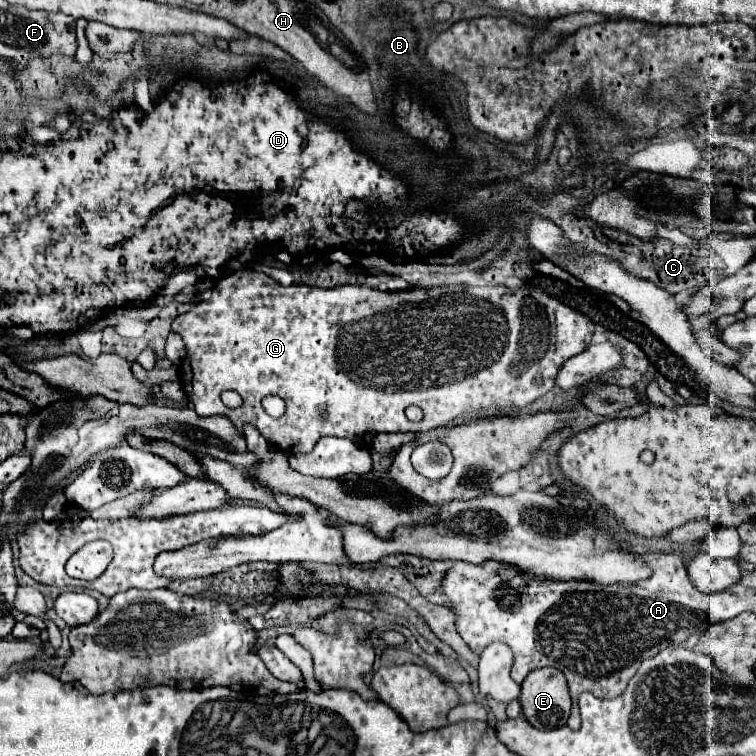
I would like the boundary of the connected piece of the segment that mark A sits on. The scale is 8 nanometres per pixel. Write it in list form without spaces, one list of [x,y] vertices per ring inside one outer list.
[[[643,554],[643,564],[651,568],[651,576],[645,578],[645,580],[637,580],[637,582],[629,582],[625,584],[625,590],[615,590],[615,592],[607,592],[605,586],[597,584],[597,582],[587,582],[587,580],[553,580],[553,578],[535,578],[533,574],[529,572],[521,572],[521,568],[513,566],[513,564],[505,564],[505,562],[495,562],[495,560],[489,560],[489,562],[483,562],[483,564],[469,564],[469,562],[463,562],[463,560],[453,560],[453,566],[445,572],[443,580],[441,580],[441,592],[443,596],[447,598],[449,602],[449,608],[455,612],[455,626],[457,626],[457,632],[461,634],[461,638],[465,640],[465,644],[475,652],[475,654],[481,654],[489,644],[493,642],[503,642],[511,648],[513,652],[513,668],[511,668],[511,678],[521,684],[523,678],[531,672],[531,670],[537,670],[537,668],[545,668],[545,666],[551,666],[551,668],[557,668],[565,674],[565,680],[569,684],[569,694],[571,694],[571,700],[573,700],[573,708],[571,708],[571,716],[567,720],[567,726],[571,730],[579,730],[579,724],[581,724],[581,718],[579,718],[579,712],[577,712],[577,698],[583,694],[583,692],[591,692],[593,696],[597,698],[615,698],[623,692],[623,688],[627,686],[627,682],[631,680],[631,676],[637,672],[639,664],[647,658],[653,658],[657,656],[657,652],[661,652],[663,648],[667,646],[673,646],[673,644],[681,644],[685,642],[691,634],[697,632],[697,628],[701,632],[705,632],[705,628],[709,626],[709,618],[707,618],[707,612],[701,610],[701,592],[691,584],[689,576],[687,576],[687,570],[681,566],[681,556],[679,554]]]

